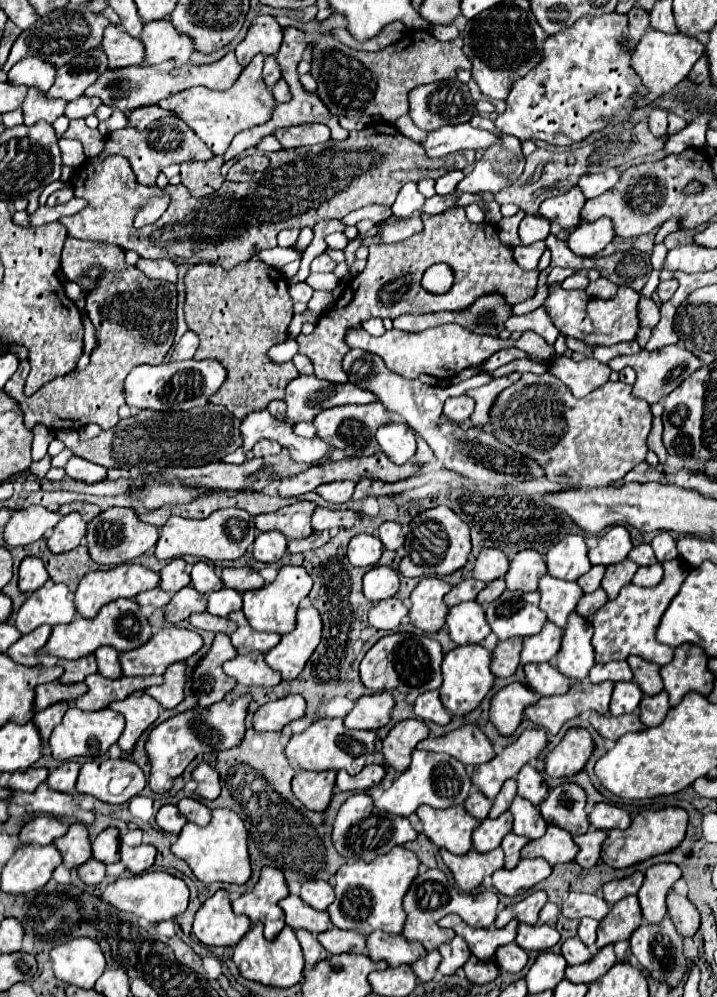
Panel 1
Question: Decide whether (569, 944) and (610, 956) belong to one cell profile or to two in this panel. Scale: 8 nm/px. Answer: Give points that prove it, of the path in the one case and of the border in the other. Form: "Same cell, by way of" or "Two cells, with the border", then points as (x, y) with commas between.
Two cells, with the border (569, 966), (579, 965), (585, 963), (586, 961), (589, 961), (593, 957), (594, 951)

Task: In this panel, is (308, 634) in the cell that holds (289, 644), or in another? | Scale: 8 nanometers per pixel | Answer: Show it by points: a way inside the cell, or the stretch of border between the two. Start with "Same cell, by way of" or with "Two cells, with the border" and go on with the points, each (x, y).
Same cell, by way of (294, 648)

